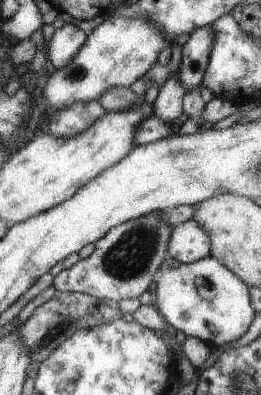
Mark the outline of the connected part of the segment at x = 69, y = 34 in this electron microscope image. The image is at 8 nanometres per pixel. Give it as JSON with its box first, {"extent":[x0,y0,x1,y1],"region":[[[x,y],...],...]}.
{"extent":[45,24,86,69],"region":[[[63,24],[60,29],[51,30],[50,39],[45,43],[45,55],[58,69],[68,65],[74,54],[84,43],[86,35],[74,24]]]}

